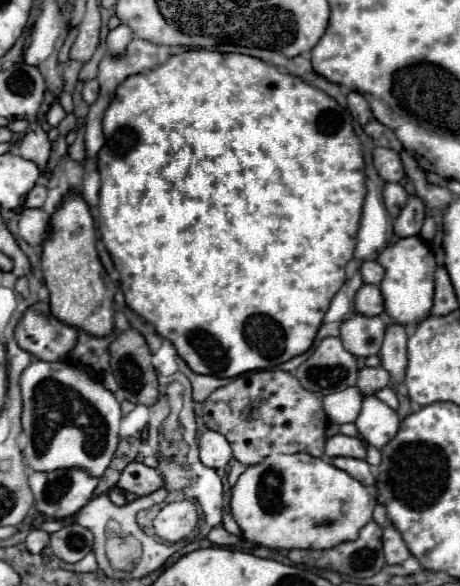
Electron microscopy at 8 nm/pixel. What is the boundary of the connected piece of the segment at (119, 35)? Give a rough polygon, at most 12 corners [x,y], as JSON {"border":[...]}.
{"border":[[119,24],[107,36],[107,48],[121,56],[133,40],[133,30]]}

